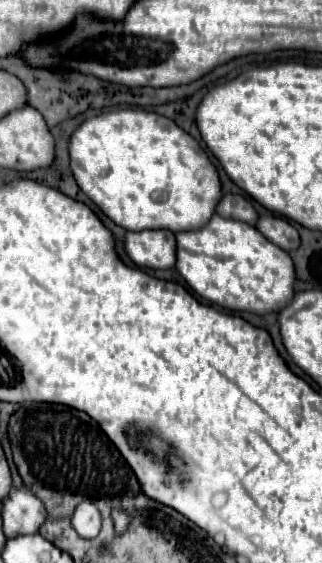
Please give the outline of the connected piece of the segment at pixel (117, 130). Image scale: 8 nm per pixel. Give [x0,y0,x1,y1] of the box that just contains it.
[68,108,220,230]

